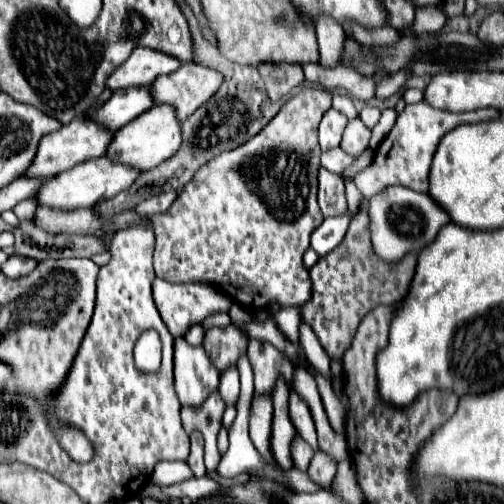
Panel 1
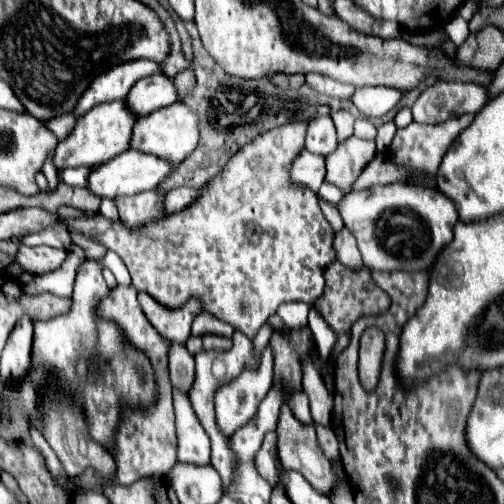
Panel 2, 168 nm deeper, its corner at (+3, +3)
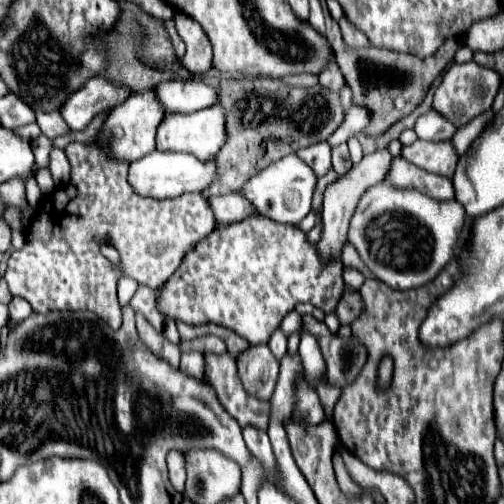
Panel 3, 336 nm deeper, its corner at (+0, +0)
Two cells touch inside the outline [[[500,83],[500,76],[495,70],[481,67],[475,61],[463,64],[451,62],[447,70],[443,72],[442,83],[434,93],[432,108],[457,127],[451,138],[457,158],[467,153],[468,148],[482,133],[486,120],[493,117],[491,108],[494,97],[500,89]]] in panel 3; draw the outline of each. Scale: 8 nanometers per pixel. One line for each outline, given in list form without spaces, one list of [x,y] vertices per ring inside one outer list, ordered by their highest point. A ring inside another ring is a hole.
[[[475,61],[463,64],[451,62],[447,70],[443,72],[442,83],[434,93],[432,108],[436,113],[442,115],[454,127],[465,127],[471,123],[476,116],[491,110],[494,97],[500,89],[500,76],[495,70],[481,67]]]
[[[492,110],[482,113],[480,116],[476,116],[471,123],[467,123],[465,127],[459,127],[454,132],[451,142],[456,151],[457,158],[467,153],[468,148],[482,133],[486,120],[492,118]]]

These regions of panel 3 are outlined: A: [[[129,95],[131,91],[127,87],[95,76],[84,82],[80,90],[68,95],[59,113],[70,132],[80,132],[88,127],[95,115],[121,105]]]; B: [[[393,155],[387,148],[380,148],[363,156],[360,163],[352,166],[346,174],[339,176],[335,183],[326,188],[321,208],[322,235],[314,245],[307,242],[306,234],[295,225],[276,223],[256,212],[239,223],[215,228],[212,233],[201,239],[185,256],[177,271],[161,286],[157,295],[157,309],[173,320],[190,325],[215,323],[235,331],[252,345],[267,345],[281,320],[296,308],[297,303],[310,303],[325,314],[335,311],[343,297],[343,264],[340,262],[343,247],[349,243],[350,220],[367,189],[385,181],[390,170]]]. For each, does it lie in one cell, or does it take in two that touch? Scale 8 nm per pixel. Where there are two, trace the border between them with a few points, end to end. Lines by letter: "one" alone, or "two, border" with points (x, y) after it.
A: one
B: two, border (315, 244), (315, 251), (322, 263), (329, 263), (336, 259), (339, 261)

